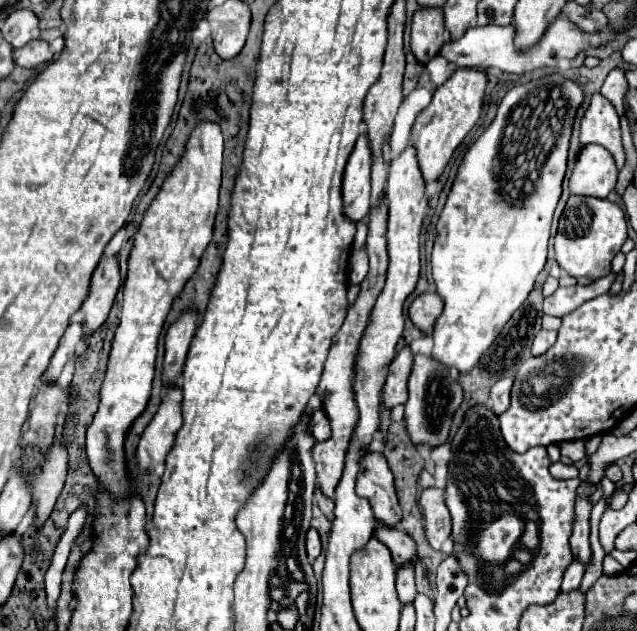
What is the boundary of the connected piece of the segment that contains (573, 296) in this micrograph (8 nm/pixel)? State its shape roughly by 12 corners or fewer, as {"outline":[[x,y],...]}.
{"outline":[[617,272],[545,298],[543,312],[563,318],[583,302],[607,294]]}

